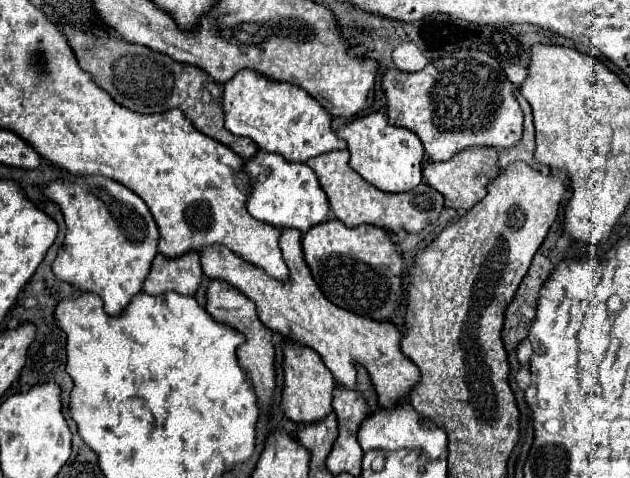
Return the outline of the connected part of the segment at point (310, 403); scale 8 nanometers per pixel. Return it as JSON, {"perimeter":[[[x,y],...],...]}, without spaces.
{"perimeter":[[[289,338],[283,340],[283,398],[281,408],[287,418],[299,424],[309,424],[325,418],[331,412],[331,398],[333,388],[337,386],[333,374],[323,364],[321,356],[315,354],[311,348],[293,342]]]}

